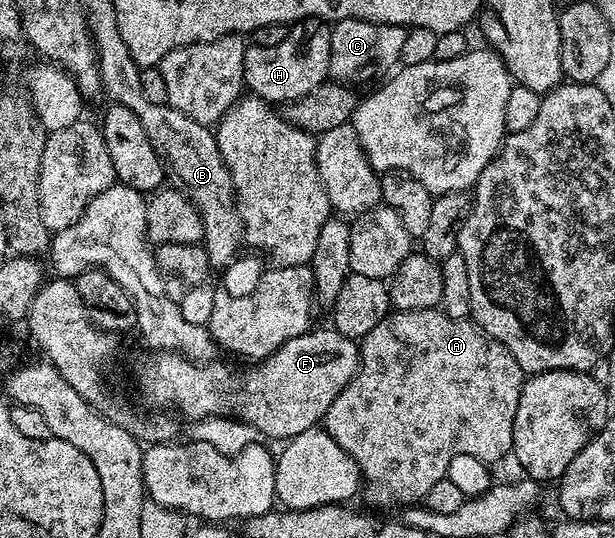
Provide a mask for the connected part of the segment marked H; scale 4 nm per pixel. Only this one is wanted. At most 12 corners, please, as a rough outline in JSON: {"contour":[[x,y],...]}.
{"contour":[[327,22],[245,46],[245,88],[293,103],[329,78]]}

